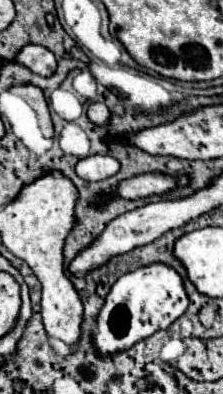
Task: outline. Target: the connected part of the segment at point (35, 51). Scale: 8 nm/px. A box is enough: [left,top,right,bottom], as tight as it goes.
[18,45,56,77]

